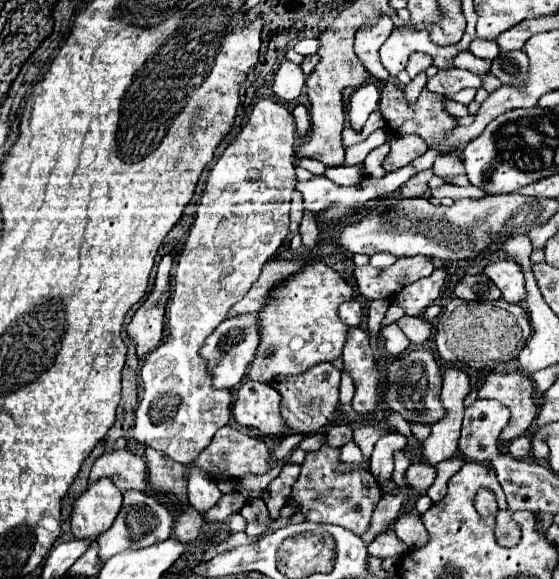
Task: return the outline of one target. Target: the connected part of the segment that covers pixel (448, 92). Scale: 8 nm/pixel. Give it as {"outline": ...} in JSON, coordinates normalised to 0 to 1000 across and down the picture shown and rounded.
{"outline":[[[812,116],[784,123],[776,133],[766,136],[766,147],[762,147],[766,157],[776,157],[794,168],[812,168],[830,152],[859,154],[859,150],[862,150],[859,133],[844,130],[837,121]]]}

